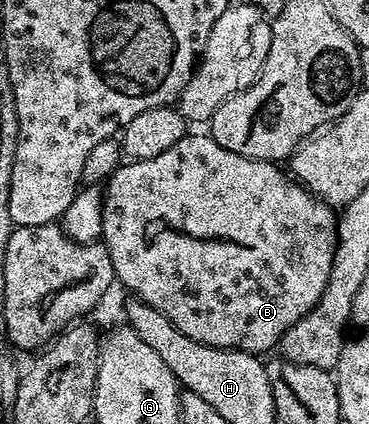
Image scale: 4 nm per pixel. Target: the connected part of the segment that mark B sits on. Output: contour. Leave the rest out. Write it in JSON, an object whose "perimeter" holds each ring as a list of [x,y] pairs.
{"perimeter":[[[189,132],[185,138],[178,140],[178,144],[171,145],[166,148],[166,152],[161,152],[150,160],[128,160],[119,165],[106,179],[103,187],[102,212],[102,241],[110,252],[116,282],[132,290],[128,292],[150,304],[152,308],[158,308],[158,312],[162,312],[162,316],[166,316],[166,320],[170,320],[170,324],[174,324],[180,332],[186,332],[186,336],[204,342],[207,346],[219,350],[244,350],[247,354],[257,356],[263,355],[263,350],[268,350],[271,346],[272,349],[279,347],[280,337],[318,304],[328,283],[338,241],[337,211],[310,193],[305,186],[301,186],[295,177],[287,173],[284,175],[280,169],[277,163],[238,156],[238,152],[222,148],[222,144],[215,142],[208,132]]]}

